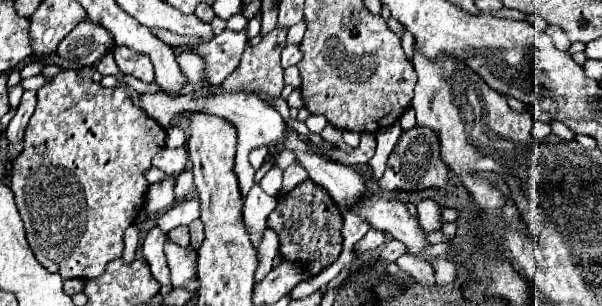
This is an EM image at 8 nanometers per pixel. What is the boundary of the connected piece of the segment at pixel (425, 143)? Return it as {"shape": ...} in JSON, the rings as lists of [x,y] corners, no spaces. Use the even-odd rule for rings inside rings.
{"shape":[[[412,126],[410,130],[404,130],[398,144],[394,146],[392,154],[388,156],[386,172],[378,180],[382,190],[422,190],[422,188],[442,188],[448,182],[448,166],[442,160],[440,154],[440,140],[438,134],[432,128]]]}

